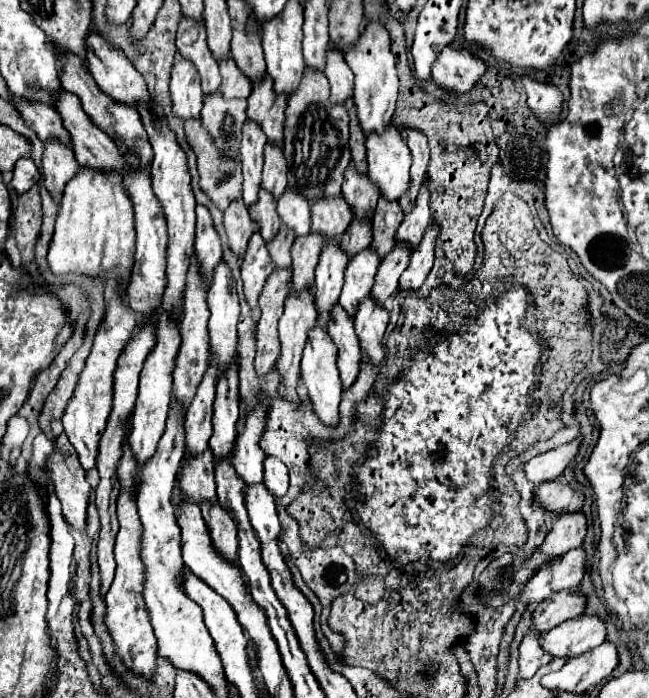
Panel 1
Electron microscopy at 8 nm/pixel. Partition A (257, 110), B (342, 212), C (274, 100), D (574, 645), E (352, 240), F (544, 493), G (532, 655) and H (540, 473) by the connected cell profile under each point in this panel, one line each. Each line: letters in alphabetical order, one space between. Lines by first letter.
A C
B
D
E
F
G
H

